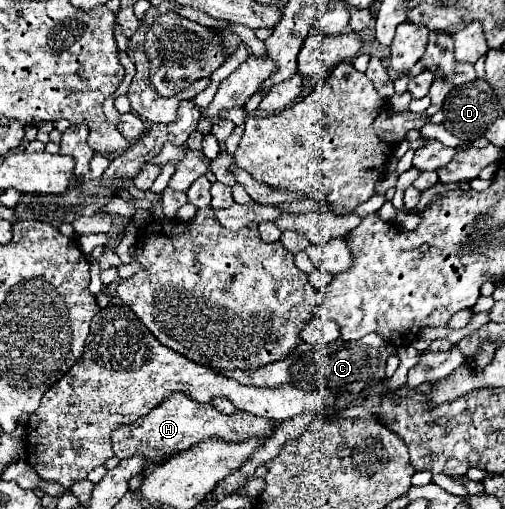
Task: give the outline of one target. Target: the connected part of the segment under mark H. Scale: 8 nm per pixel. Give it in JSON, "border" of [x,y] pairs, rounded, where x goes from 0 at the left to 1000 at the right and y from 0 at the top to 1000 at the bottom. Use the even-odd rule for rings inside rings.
{"border":[[[345,772],[337,784],[325,784],[313,800],[305,800],[293,815],[281,819],[281,831],[261,831],[250,839],[234,839],[222,855],[226,894],[242,902],[257,902],[265,894],[285,894],[285,902],[301,902],[301,910],[317,910],[333,894],[352,894],[360,886],[372,886],[388,870],[428,859],[448,870],[479,870],[499,859],[527,859],[539,855],[554,831],[543,831],[539,823],[519,823],[483,807],[467,807],[467,815],[440,815],[424,804],[420,792],[384,792],[372,776]]]}

